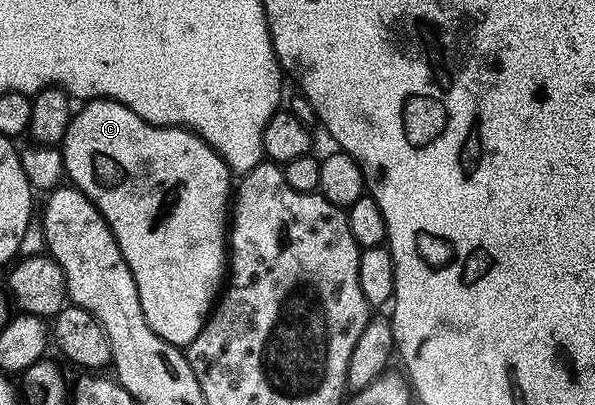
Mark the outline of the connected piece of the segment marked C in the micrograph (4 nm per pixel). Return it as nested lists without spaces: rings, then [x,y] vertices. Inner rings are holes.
[[[90,99],[83,104],[84,107],[73,114],[70,125],[66,129],[66,137],[62,144],[64,152],[64,173],[67,182],[77,187],[84,196],[90,200],[102,213],[102,217],[108,223],[109,229],[114,233],[118,241],[118,249],[122,249],[122,257],[126,265],[130,265],[130,273],[138,285],[138,297],[142,301],[142,313],[166,342],[173,343],[175,347],[187,348],[188,344],[198,337],[198,333],[204,327],[204,321],[208,318],[222,287],[222,280],[226,275],[226,228],[230,223],[230,196],[234,191],[234,175],[229,171],[226,161],[214,148],[200,135],[195,135],[191,129],[183,127],[156,127],[153,123],[147,123],[142,117],[138,117],[126,105],[114,102],[113,99]]]

